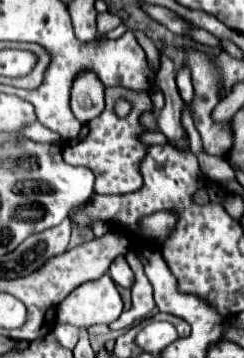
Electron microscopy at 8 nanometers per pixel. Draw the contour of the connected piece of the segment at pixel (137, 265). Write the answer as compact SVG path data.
M127 253L125 259L127 259L129 267L131 267L133 273L135 273L135 283L133 283L133 287L131 287L133 305L131 305L129 311L121 313L121 317L117 319L117 323L109 325L113 331L119 331L119 329L125 329L125 327L131 327L133 323L145 319L149 313L153 313L156 310L153 298L153 288L145 275L141 261L135 257L135 253Z

